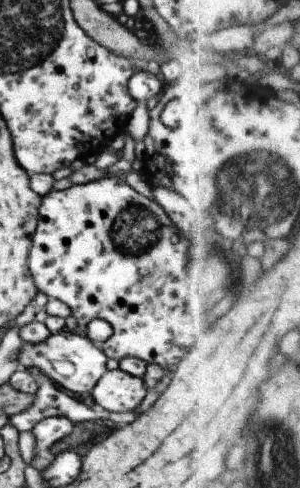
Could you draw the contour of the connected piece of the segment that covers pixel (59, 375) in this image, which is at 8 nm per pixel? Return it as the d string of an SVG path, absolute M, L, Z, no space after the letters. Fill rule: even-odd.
M68 329L50 334L40 343L21 342L21 346L16 352L16 359L24 369L38 370L56 387L66 389L73 396L85 391L89 392L94 387L100 376L107 370L104 366L106 358L97 343L92 343L79 332L68 332Z

